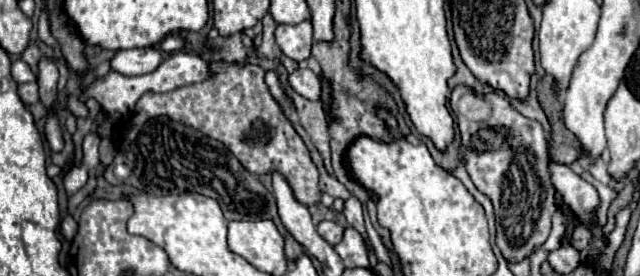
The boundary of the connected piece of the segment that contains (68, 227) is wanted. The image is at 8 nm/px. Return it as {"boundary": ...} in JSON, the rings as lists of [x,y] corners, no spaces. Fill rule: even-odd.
{"boundary":[[[65,216],[63,222],[61,222],[61,234],[63,234],[63,238],[71,242],[73,236],[75,236],[75,232],[77,232],[77,222],[71,216]]]}

